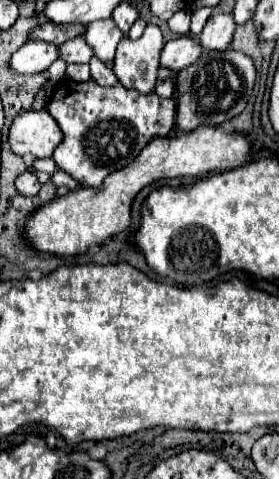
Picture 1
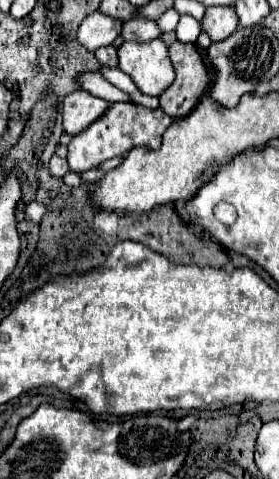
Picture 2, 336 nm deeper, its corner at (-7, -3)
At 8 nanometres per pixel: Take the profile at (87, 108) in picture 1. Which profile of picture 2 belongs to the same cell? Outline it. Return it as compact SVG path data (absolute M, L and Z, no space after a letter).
M111 103L111 107L107 109L107 113L97 119L93 125L89 125L85 131L77 133L71 143L69 143L69 169L75 173L83 173L89 171L93 167L99 167L103 161L123 155L127 151L131 151L131 147L137 145L147 145L151 149L159 149L161 145L161 137L165 133L165 129L171 125L171 117L159 107L155 111L137 105L137 103Z

